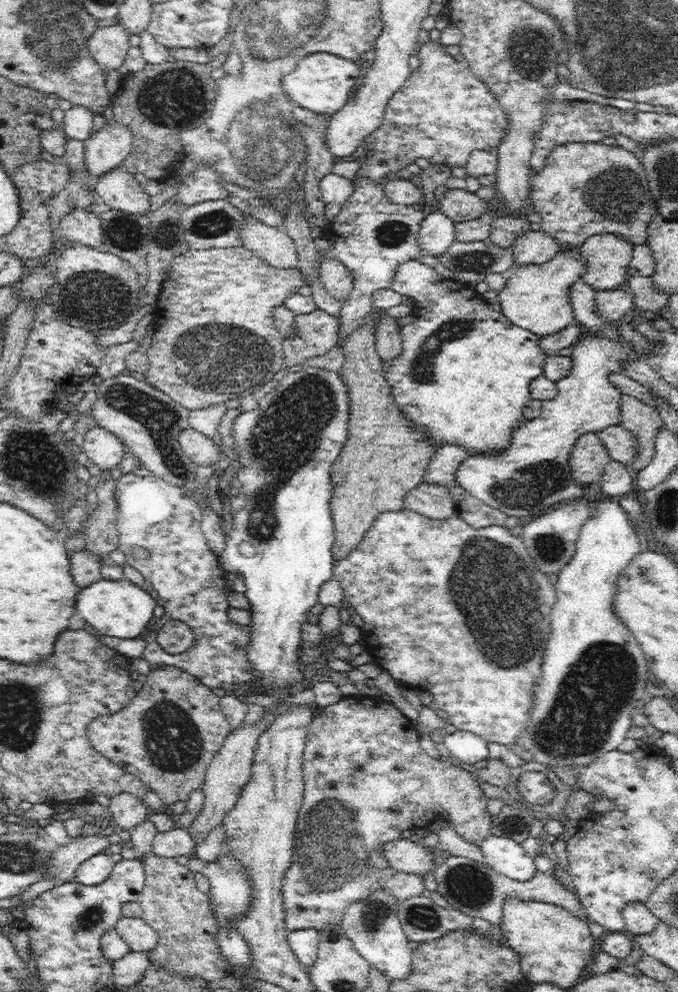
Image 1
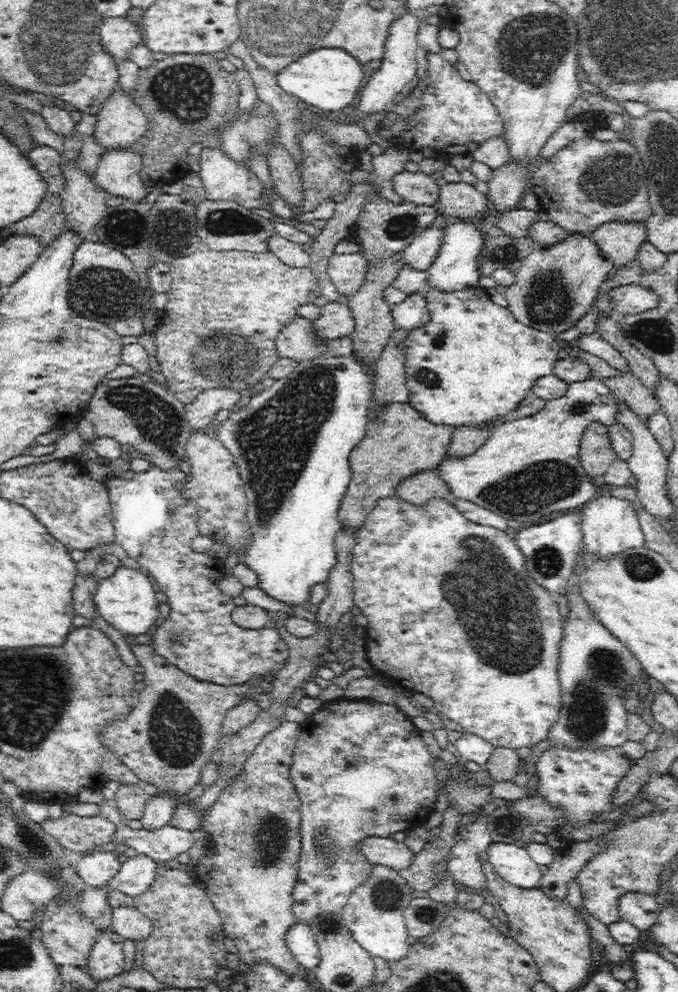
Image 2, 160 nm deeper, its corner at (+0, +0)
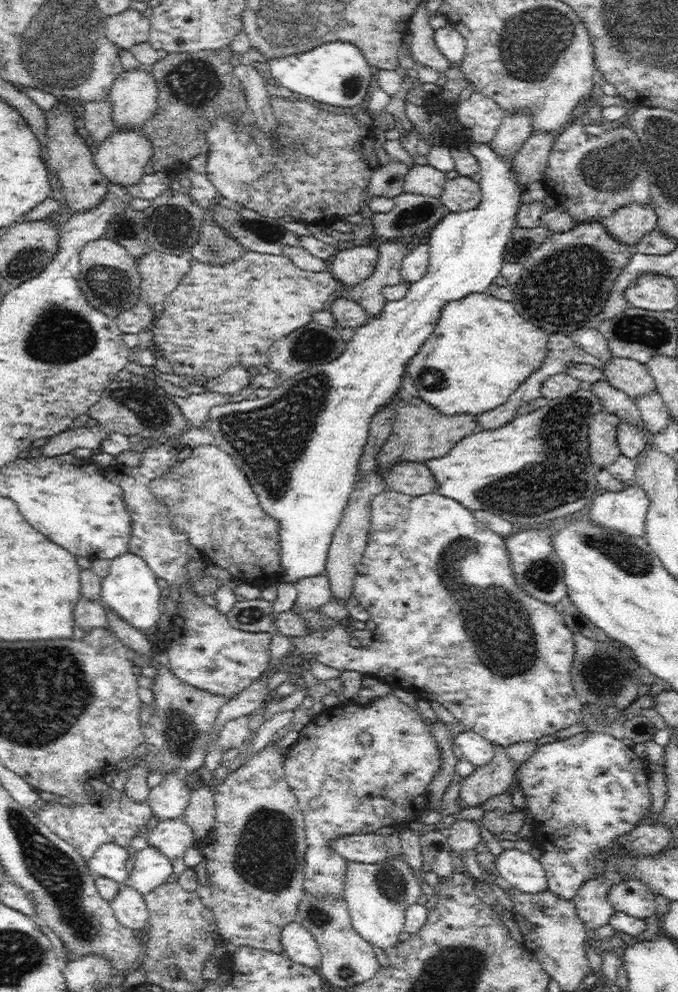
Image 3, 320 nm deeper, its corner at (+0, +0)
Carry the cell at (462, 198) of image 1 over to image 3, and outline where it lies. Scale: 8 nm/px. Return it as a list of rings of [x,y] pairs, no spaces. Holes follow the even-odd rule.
[[[459,175],[447,179],[440,197],[449,211],[459,213],[476,208],[481,203],[482,193],[478,182],[470,177]]]

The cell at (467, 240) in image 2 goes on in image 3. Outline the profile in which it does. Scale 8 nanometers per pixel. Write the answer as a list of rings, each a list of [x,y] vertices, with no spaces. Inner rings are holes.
[[[464,139],[463,144],[478,159],[481,203],[467,211],[449,211],[432,229],[426,274],[420,280],[409,283],[408,292],[400,300],[387,301],[377,317],[355,329],[355,334],[338,358],[311,366],[292,378],[282,379],[265,398],[244,395],[210,409],[207,426],[215,438],[215,444],[234,458],[258,496],[262,511],[279,523],[278,544],[282,547],[280,583],[296,584],[301,578],[325,572],[333,533],[340,525],[345,506],[357,484],[359,461],[372,416],[399,394],[400,384],[407,374],[406,364],[433,335],[444,306],[451,300],[460,300],[472,293],[487,292],[492,280],[500,276],[500,268],[505,263],[506,244],[516,227],[520,198],[525,187],[516,181],[516,173],[510,167],[511,158],[498,157],[490,149],[490,144],[468,139]]]

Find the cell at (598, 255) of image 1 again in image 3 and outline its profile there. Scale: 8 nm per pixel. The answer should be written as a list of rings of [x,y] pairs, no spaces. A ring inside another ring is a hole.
[[[650,202],[644,205],[632,203],[614,211],[610,216],[602,219],[600,223],[606,231],[616,237],[620,243],[634,245],[645,234],[656,229],[658,217]]]

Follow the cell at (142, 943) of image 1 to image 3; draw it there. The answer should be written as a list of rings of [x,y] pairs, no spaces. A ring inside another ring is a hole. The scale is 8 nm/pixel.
[[[122,885],[109,904],[122,927],[135,930],[142,929],[147,925],[149,919],[148,908],[144,903],[143,894],[136,889],[128,885]]]

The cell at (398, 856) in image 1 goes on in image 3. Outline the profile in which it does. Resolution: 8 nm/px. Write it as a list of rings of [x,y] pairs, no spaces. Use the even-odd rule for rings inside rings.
[[[374,832],[341,836],[331,847],[348,861],[366,864],[376,864],[402,852],[398,833],[382,835]]]

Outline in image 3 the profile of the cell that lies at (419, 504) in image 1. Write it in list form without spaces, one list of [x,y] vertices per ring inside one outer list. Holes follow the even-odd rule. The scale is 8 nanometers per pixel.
[[[400,462],[385,476],[387,489],[402,492],[408,496],[438,493],[438,483],[426,464]]]

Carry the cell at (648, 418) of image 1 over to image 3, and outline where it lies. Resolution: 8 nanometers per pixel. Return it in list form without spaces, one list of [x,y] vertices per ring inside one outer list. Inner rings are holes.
[[[613,357],[612,362],[606,363],[603,368],[606,380],[616,389],[626,393],[630,398],[636,400],[640,395],[655,389],[655,382],[647,371],[647,365],[637,360]]]

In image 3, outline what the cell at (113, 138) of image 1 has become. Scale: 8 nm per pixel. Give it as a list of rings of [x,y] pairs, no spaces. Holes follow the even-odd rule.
[[[139,67],[137,70],[124,71],[112,84],[107,100],[112,106],[112,119],[116,130],[137,129],[142,127],[158,109],[158,85],[149,68]]]

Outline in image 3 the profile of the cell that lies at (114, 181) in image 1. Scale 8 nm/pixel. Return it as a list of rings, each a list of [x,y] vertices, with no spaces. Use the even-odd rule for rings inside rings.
[[[142,127],[137,129],[118,129],[112,136],[109,136],[93,152],[94,165],[102,172],[110,183],[122,185],[128,188],[136,184],[144,174],[144,166],[152,158],[153,150],[150,139],[142,133]]]

